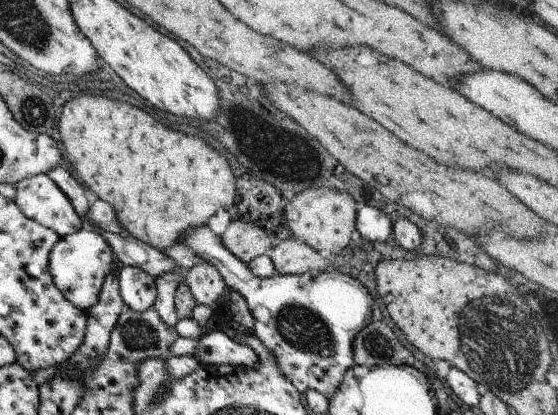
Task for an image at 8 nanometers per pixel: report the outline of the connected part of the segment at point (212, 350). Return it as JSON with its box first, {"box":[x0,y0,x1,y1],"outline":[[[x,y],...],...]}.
{"box":[192,329,259,369],"outline":[[[213,329],[198,338],[197,347],[195,347],[195,353],[192,357],[195,357],[200,366],[211,364],[221,367],[239,365],[255,369],[259,365],[259,359],[253,353],[253,349],[237,344],[223,332]]]}

